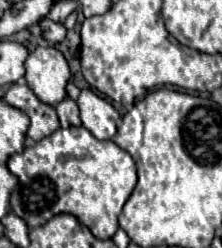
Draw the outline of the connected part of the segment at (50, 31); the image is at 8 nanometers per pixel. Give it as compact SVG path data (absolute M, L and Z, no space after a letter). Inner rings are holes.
M40 18L38 26L42 28L42 38L48 40L48 44L58 44L66 36L66 28L58 22L52 22L50 18Z

